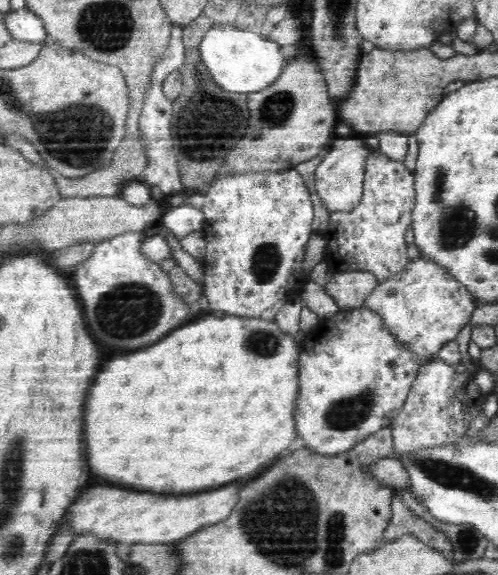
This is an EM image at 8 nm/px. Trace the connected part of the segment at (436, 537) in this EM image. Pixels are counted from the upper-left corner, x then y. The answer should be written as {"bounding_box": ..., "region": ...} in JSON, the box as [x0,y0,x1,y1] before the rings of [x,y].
{"bounding_box":[383,495,455,559],"region":[[[395,495],[391,503],[392,517],[383,533],[385,543],[395,542],[396,539],[412,534],[420,542],[428,545],[432,550],[446,559],[453,559],[455,551],[448,535],[437,530],[426,520],[415,514],[402,502],[400,495]]]}

